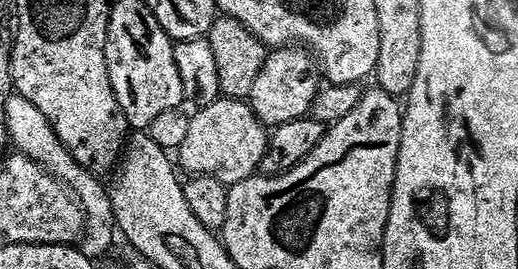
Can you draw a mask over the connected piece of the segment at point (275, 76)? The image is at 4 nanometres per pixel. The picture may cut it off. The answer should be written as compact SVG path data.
M290 47L279 48L267 56L248 98L248 104L259 121L277 127L286 125L289 121L301 121L311 112L314 100L318 97L320 83L317 75L310 70L309 59L311 60L305 52Z

